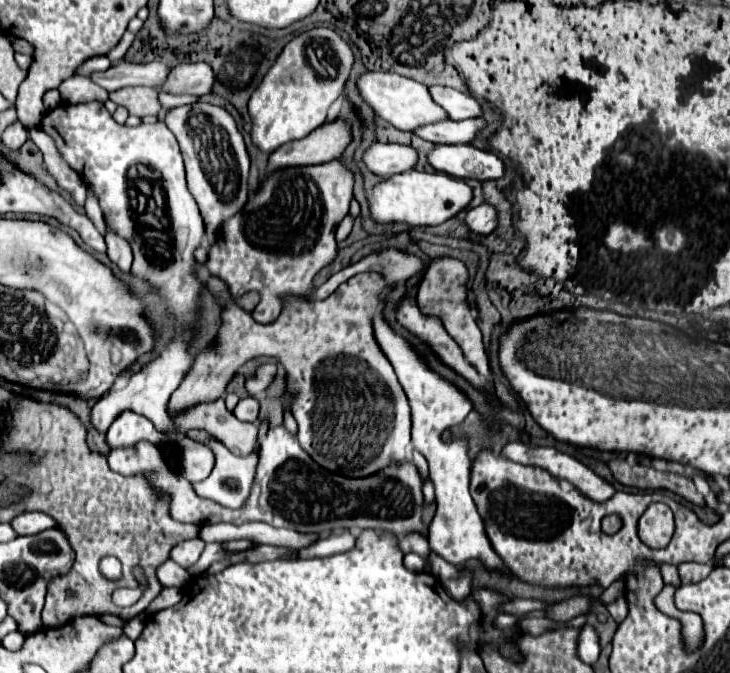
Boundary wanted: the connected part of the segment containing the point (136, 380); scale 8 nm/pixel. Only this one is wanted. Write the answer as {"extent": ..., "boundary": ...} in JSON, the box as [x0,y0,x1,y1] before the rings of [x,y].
{"extent":[90,336,192,434],"boundary":[[[180,336],[176,340],[172,340],[166,350],[156,358],[152,360],[150,364],[146,364],[142,370],[134,372],[130,376],[130,382],[124,386],[124,388],[112,388],[110,392],[106,392],[90,410],[90,424],[106,434],[110,424],[116,420],[116,416],[120,416],[122,412],[130,410],[130,412],[136,412],[136,414],[142,414],[146,416],[148,420],[152,420],[152,424],[156,426],[156,430],[160,432],[172,432],[172,420],[168,418],[168,412],[166,412],[166,404],[168,404],[168,398],[170,394],[174,392],[174,388],[178,388],[180,380],[184,378],[186,370],[190,368],[192,364],[192,356],[188,354],[188,336]]]}

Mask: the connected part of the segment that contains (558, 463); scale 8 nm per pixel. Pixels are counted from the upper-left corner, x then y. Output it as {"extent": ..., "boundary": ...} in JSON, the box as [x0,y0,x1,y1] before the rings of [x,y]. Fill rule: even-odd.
{"extent":[502,442,614,502],"boundary":[[[508,442],[504,444],[502,454],[512,462],[538,466],[558,480],[568,480],[578,492],[582,492],[582,496],[594,502],[606,502],[614,496],[614,488],[608,482],[604,482],[600,476],[596,476],[590,468],[586,468],[572,456],[562,454],[554,448],[532,448],[526,444]]]}

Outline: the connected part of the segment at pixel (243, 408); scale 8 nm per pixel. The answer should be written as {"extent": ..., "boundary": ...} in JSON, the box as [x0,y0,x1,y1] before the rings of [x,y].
{"extent":[234,396,258,422],"boundary":[[[248,396],[248,398],[242,398],[234,410],[236,418],[238,420],[244,420],[244,422],[256,422],[258,418],[258,400]]]}

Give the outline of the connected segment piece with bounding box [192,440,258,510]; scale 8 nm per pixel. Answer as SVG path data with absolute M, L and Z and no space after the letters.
M214 440L206 444L216 454L216 466L206 480L192 484L194 492L224 508L242 508L252 490L258 458L254 454L246 458L234 456L224 444Z

